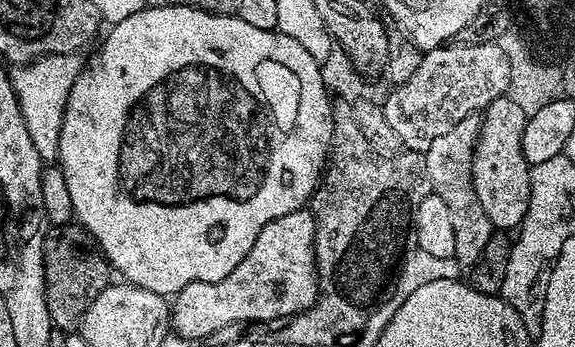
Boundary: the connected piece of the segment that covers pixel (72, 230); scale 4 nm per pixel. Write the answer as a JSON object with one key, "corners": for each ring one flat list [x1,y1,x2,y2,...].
{"corners":[[79,222,71,223,64,224,61,228,49,227,44,238,46,306,50,310,50,318,53,325,57,329,68,328,64,330,72,330,79,325,82,314,86,314,90,302,94,302,94,298,98,298,98,294,102,294,102,290,107,288,110,283,110,277,108,277,110,265,106,257,104,257,101,248,97,246,96,240]]}

